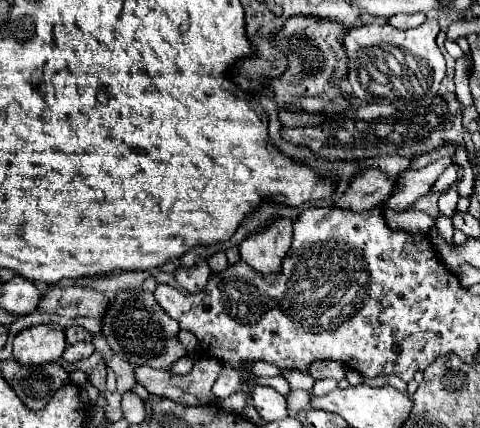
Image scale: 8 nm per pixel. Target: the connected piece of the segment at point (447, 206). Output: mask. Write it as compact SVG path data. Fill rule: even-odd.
M447 188L445 192L441 192L441 196L439 196L439 214L441 216L447 216L447 218L453 216L453 200L455 202L459 200L459 196L457 196L457 192L453 192L453 188Z

